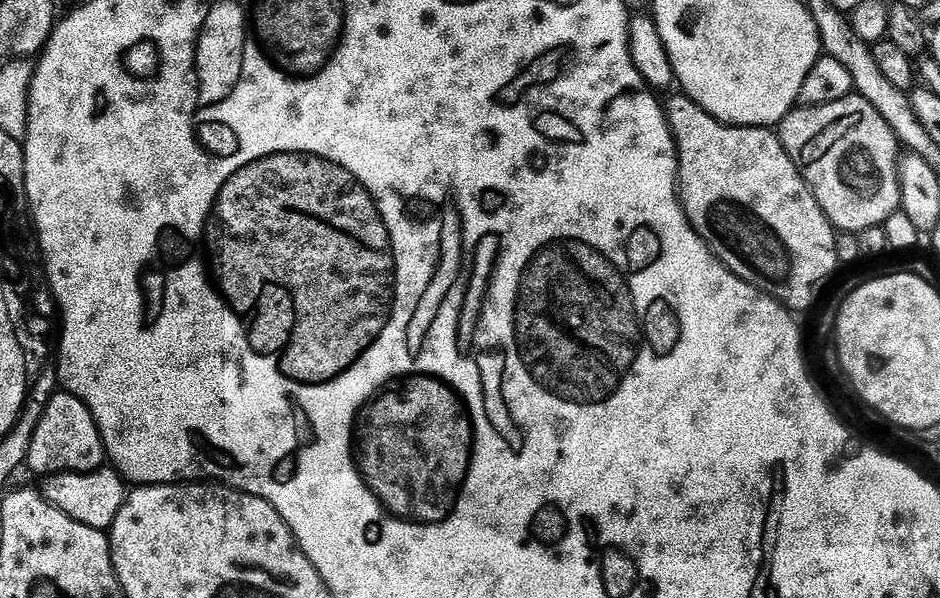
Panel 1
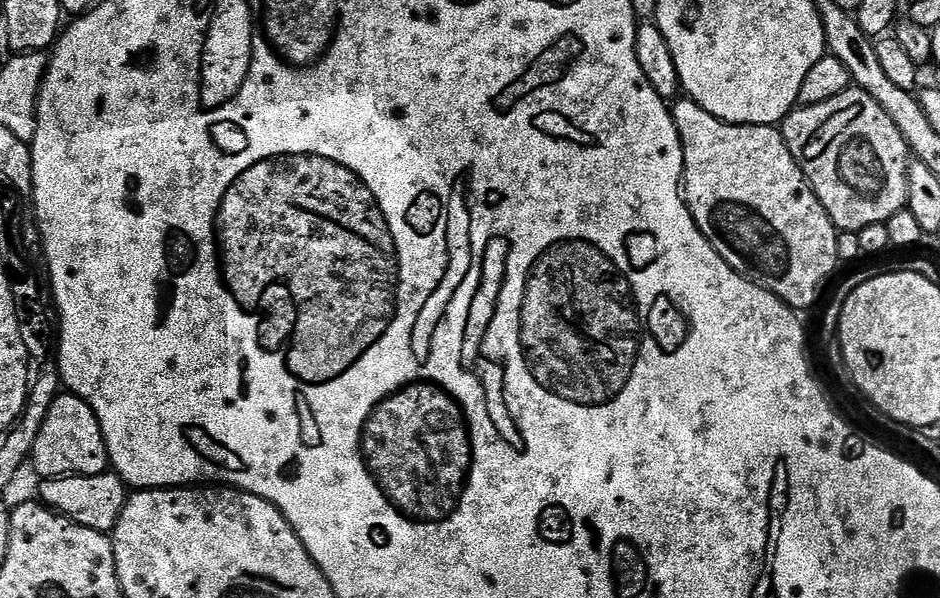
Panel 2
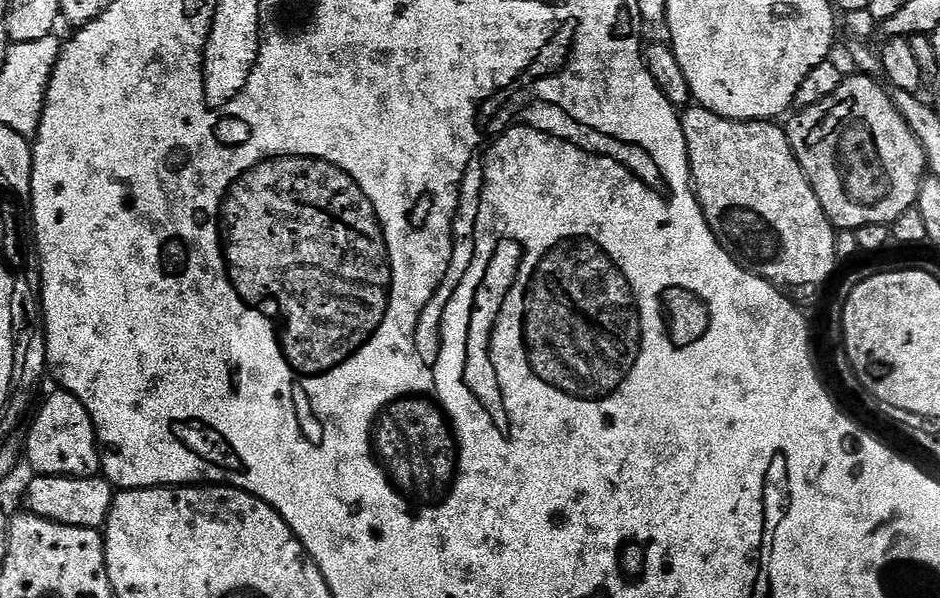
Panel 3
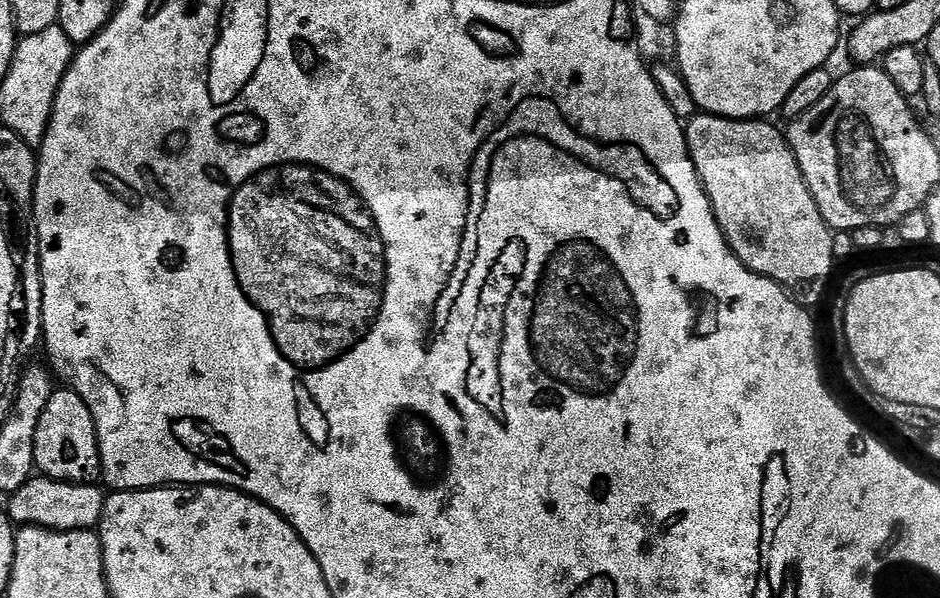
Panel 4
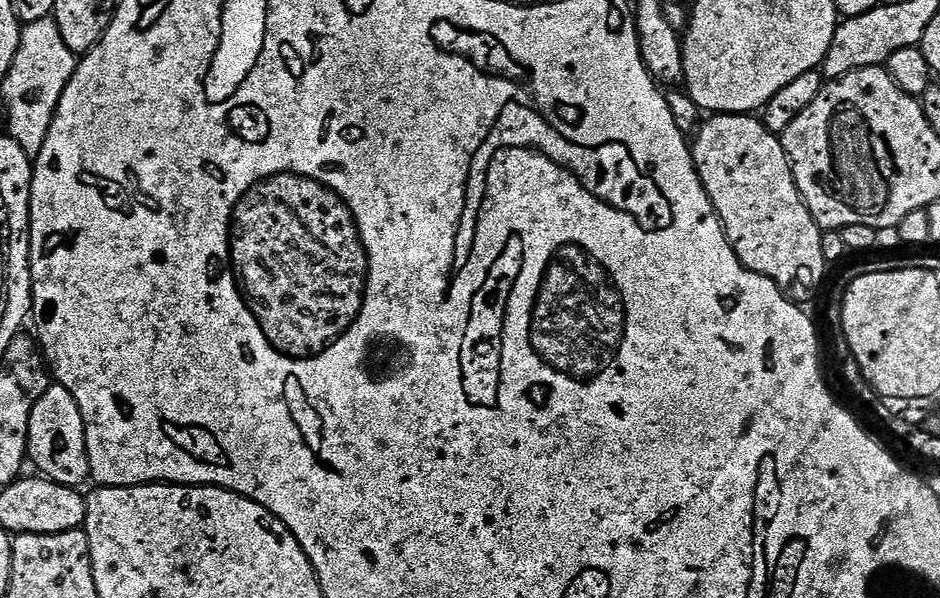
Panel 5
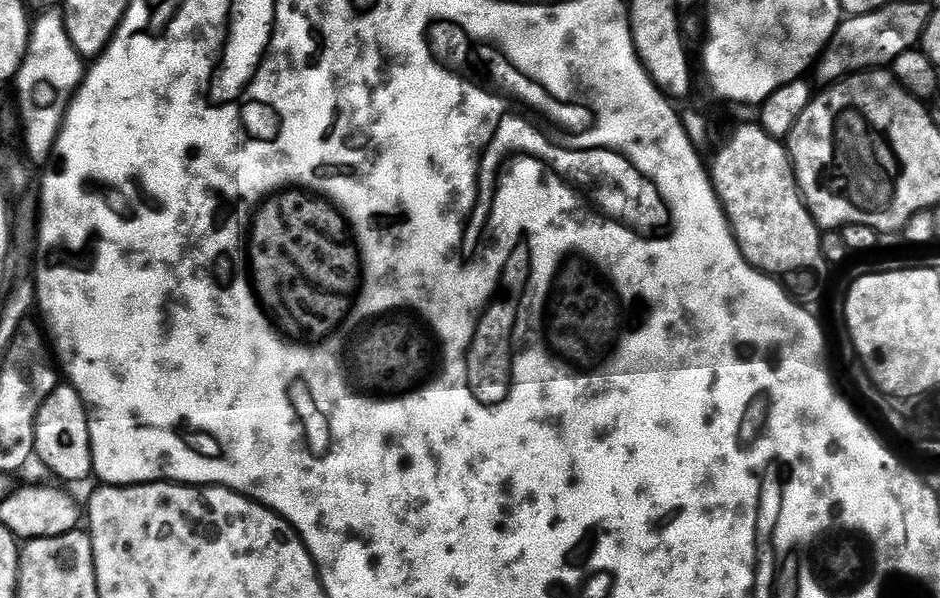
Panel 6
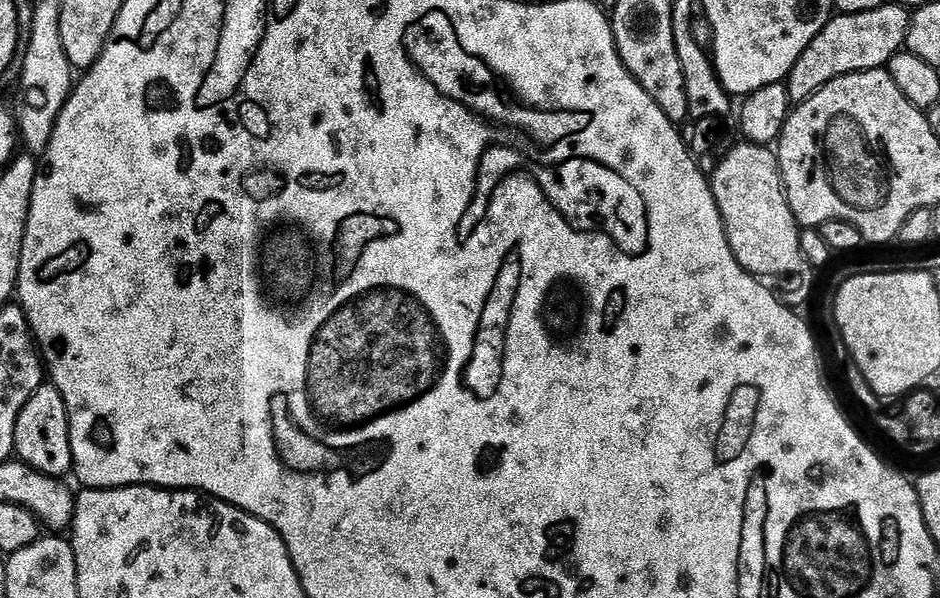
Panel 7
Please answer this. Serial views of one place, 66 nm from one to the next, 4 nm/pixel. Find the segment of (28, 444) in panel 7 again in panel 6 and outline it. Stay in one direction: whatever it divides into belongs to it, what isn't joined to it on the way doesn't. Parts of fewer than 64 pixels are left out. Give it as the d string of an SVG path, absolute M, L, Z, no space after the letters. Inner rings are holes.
M67 382L57 383L55 390L42 402L36 415L36 425L32 427L32 446L35 459L40 459L60 480L84 480L93 475L90 434L88 433L88 410L82 398Z

